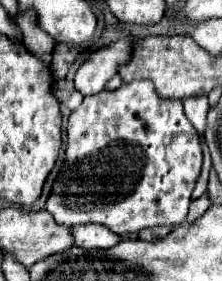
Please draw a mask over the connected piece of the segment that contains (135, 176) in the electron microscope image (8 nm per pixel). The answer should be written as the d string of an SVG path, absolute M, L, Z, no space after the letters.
M133 81L133 83L123 83L117 91L101 91L97 95L85 97L81 107L75 109L69 119L67 119L67 147L65 147L65 161L61 165L61 171L51 187L51 195L45 203L45 211L49 211L57 223L73 227L73 225L83 225L83 223L99 223L111 229L117 235L125 233L137 233L145 227L155 227L155 225L179 225L187 219L187 209L191 203L191 193L195 189L195 183L199 179L203 165L203 149L199 141L199 133L195 127L189 123L189 119L183 113L183 103L181 99L173 97L159 97L157 91L153 91L153 83L149 81Z

